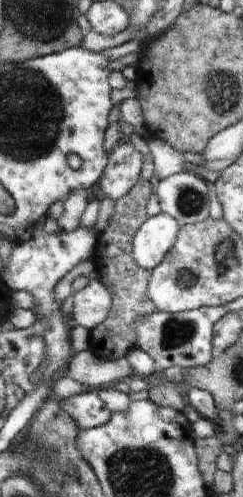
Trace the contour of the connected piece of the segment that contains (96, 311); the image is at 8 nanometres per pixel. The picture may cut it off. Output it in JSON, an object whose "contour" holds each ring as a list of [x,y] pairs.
{"contour":[[[99,278],[91,279],[83,289],[74,293],[71,316],[76,325],[91,331],[110,315],[113,299]]]}

